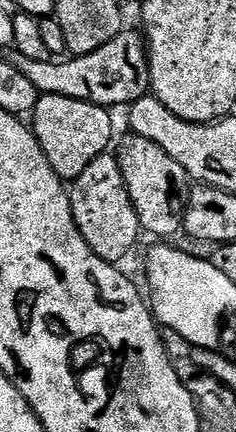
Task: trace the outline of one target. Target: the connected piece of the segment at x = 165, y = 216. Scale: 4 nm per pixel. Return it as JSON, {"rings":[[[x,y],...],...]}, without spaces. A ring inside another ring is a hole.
{"rings":[[[127,135],[119,149],[117,145],[117,156],[121,175],[125,175],[129,199],[133,199],[133,207],[137,211],[140,230],[144,234],[152,233],[155,239],[174,238],[183,229],[187,195],[193,188],[185,167],[181,167],[177,159],[165,155],[165,151],[157,147],[157,143],[149,143],[149,139],[134,135]]]}

